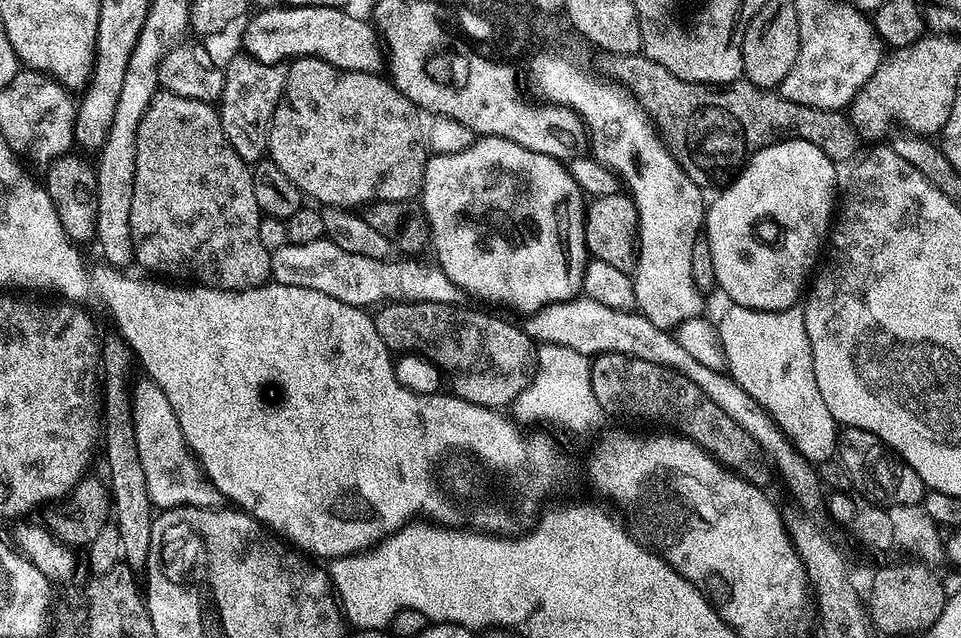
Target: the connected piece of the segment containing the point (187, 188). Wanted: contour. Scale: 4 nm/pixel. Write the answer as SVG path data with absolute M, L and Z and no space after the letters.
M157 90L150 106L146 106L146 114L138 126L138 154L134 170L134 202L130 202L130 230L132 231L132 255L135 263L145 268L145 273L167 278L172 282L187 282L201 288L217 288L223 292L245 292L251 288L261 288L269 283L272 275L272 254L258 242L258 226L262 213L258 201L254 198L254 182L249 161L236 153L234 146L226 138L222 130L219 111L212 104L194 98L182 98L173 92Z

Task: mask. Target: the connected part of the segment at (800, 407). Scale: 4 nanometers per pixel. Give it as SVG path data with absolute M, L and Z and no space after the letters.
M732 304L718 320L718 327L727 352L726 371L732 380L772 415L807 460L833 459L838 452L838 425L826 407L822 390L818 390L818 378L814 378L814 358L810 338L806 338L803 311L795 307L763 312Z

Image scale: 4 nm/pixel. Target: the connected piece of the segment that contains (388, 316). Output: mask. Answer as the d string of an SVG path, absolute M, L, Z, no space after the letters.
M414 301L412 303L395 303L388 302L379 309L380 313L375 313L374 319L376 321L376 333L382 338L382 342L386 342L388 351L393 354L411 354L414 356L424 357L425 360L436 364L441 373L446 377L447 387L452 388L451 391L457 396L461 396L466 402L477 404L483 408L495 408L497 410L504 410L504 407L515 405L518 394L522 394L522 390L526 390L526 386L530 386L530 382L536 376L536 349L538 344L523 327L520 328L516 324L511 324L508 320L503 320L500 316L491 316L490 313L484 312L480 316L480 312L476 308L462 308L459 303L443 304L442 302L426 302Z

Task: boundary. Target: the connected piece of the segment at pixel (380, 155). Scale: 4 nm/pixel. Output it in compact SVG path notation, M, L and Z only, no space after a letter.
M297 56L288 64L288 73L286 74L286 86L282 90L282 98L274 110L274 118L270 122L268 131L268 151L267 155L298 186L305 197L308 196L320 206L331 206L334 208L346 208L349 210L359 209L361 206L367 206L381 200L382 202L398 202L399 200L416 200L421 195L424 188L424 171L426 162L430 155L425 141L422 139L422 120L420 124L421 113L416 105L410 102L392 83L391 79L375 72L359 72L358 70L342 70L325 60L319 60L313 56Z

